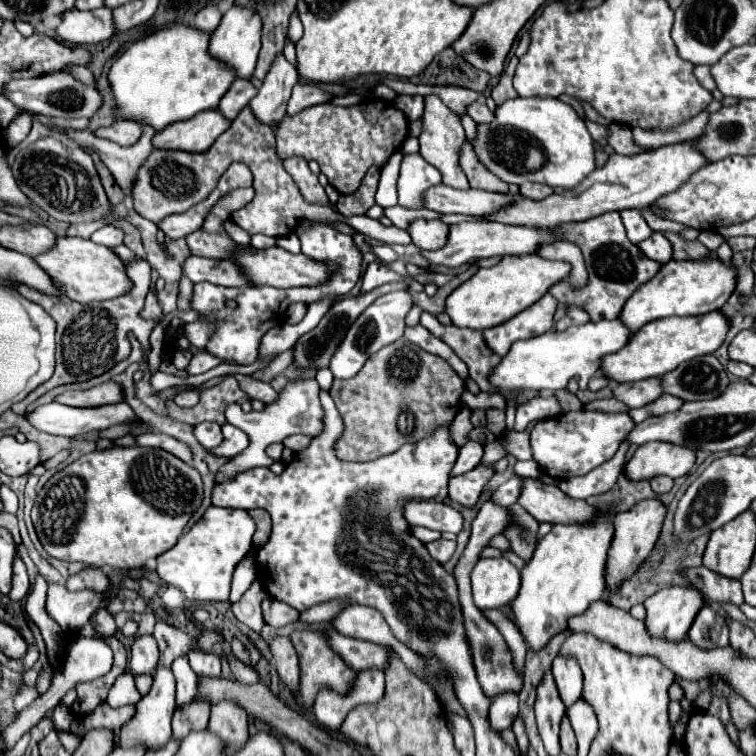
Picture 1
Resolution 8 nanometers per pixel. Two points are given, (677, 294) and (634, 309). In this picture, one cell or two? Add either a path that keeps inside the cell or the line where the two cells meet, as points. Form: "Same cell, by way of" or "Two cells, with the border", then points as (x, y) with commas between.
Same cell, by way of (659, 298)

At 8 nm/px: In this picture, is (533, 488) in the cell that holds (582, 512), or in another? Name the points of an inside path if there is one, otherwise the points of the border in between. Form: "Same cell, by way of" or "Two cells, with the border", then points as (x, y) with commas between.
Same cell, by way of (580, 512)

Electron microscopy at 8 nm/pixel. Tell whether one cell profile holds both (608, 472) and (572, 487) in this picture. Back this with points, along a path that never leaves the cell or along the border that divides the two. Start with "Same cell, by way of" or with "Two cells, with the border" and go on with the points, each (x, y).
Same cell, by way of (586, 483)

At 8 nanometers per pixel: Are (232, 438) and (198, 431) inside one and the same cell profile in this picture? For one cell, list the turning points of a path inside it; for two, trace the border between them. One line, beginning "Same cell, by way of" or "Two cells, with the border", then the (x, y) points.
Two cells, with the border (209, 449), (216, 448), (219, 444), (221, 444), (221, 425)

